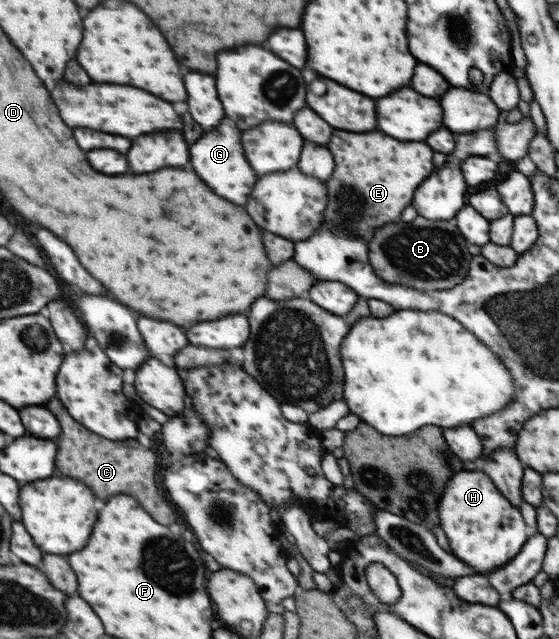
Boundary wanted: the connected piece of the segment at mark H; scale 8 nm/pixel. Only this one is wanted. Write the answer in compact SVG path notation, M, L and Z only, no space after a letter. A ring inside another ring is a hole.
M476 469L455 475L451 487L447 487L447 495L443 495L443 507L439 507L439 511L443 511L443 515L439 515L441 526L453 555L477 573L489 573L507 566L528 541L527 527L519 509L497 491L497 485L485 473Z

